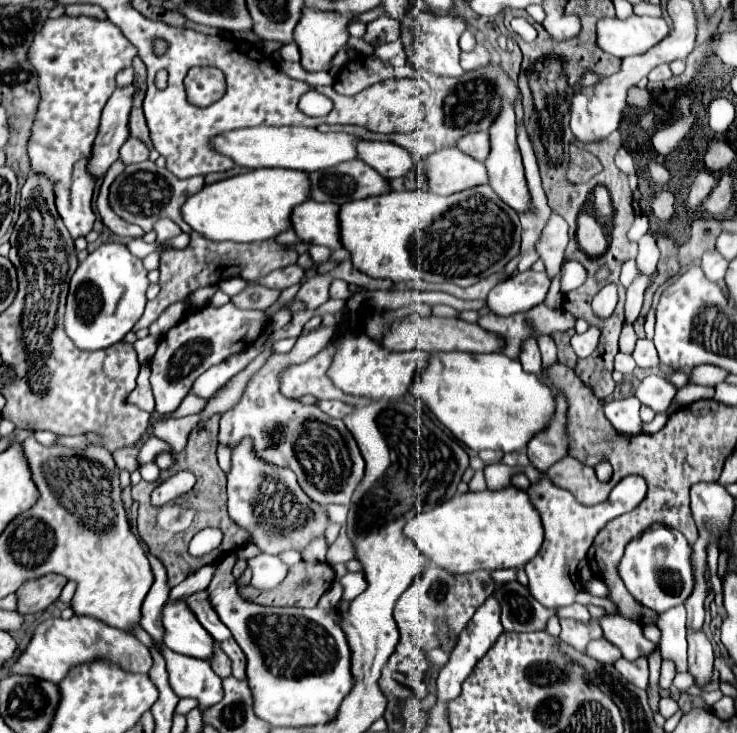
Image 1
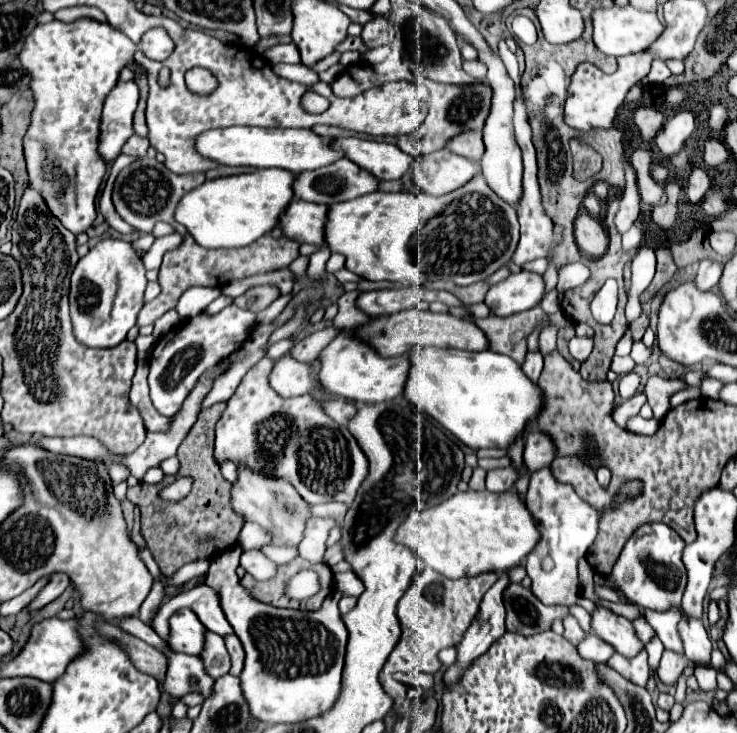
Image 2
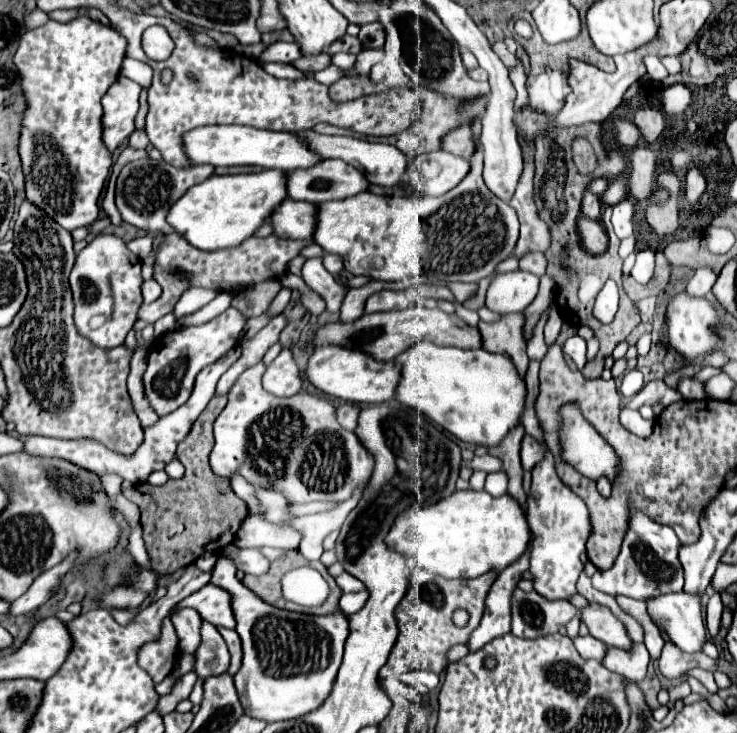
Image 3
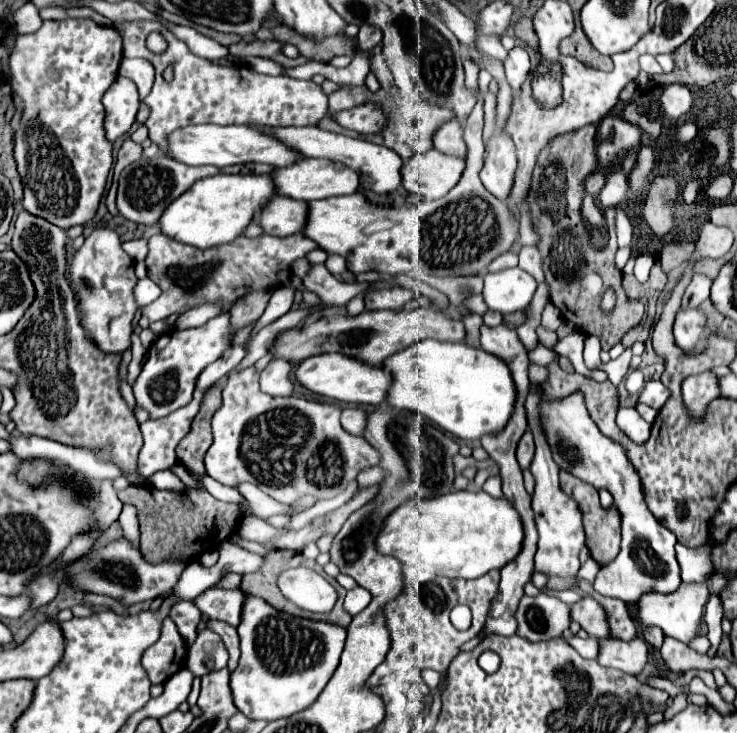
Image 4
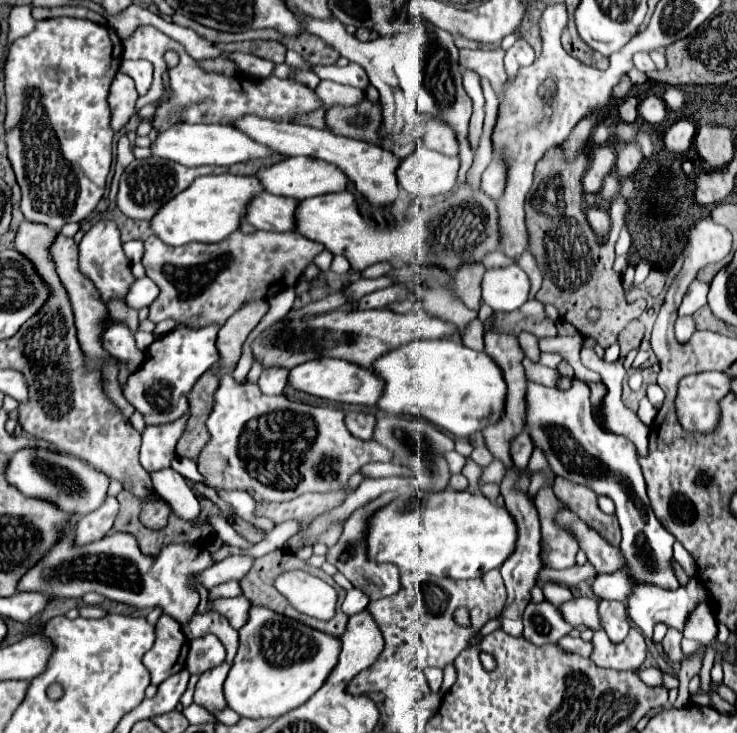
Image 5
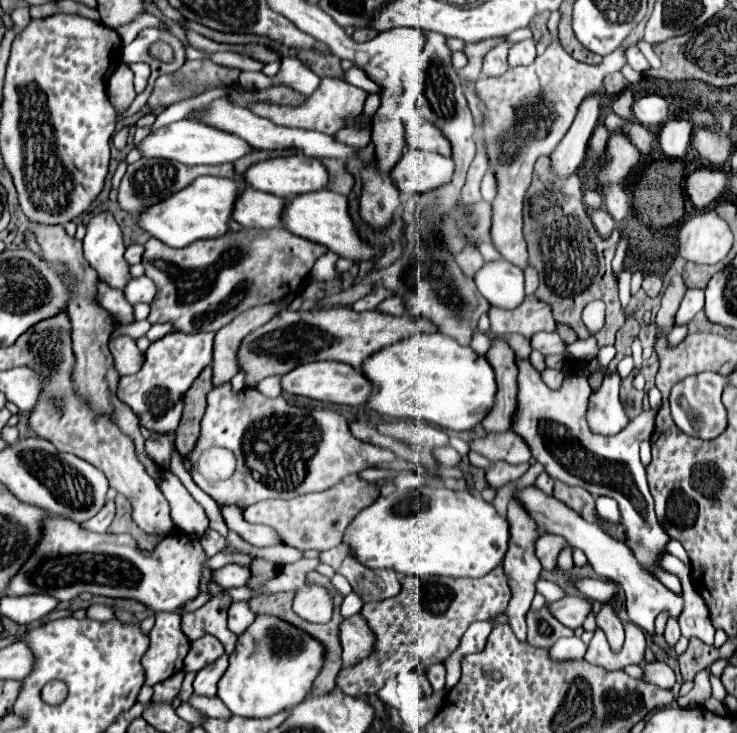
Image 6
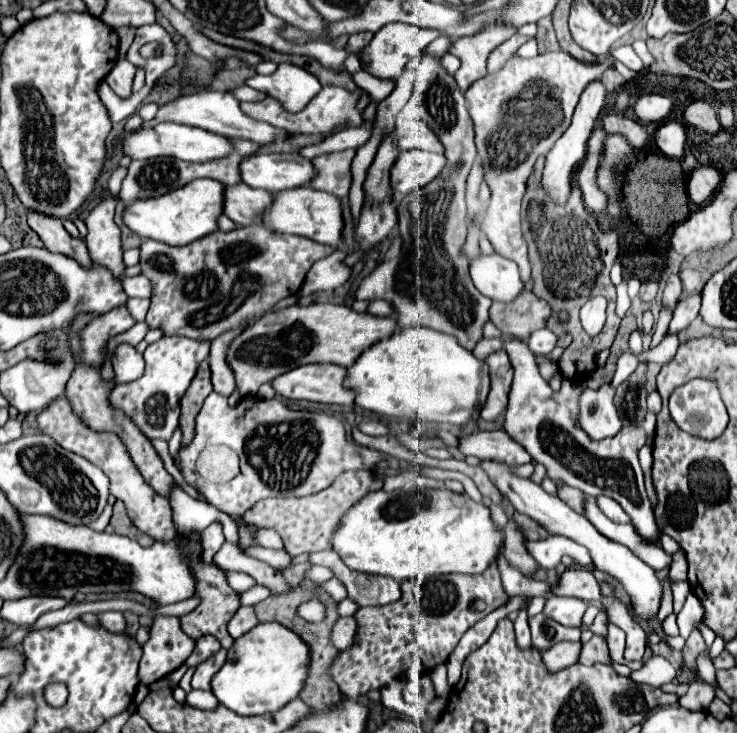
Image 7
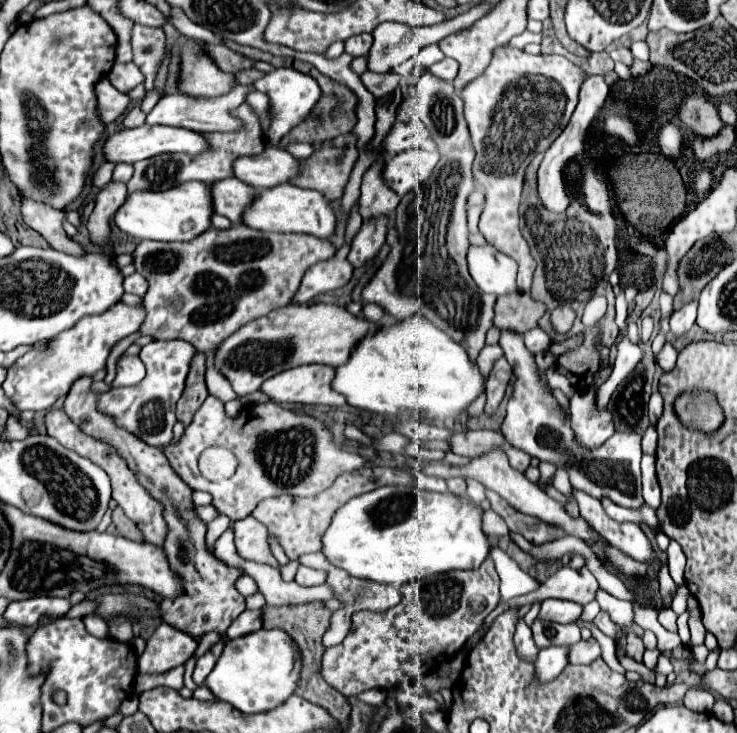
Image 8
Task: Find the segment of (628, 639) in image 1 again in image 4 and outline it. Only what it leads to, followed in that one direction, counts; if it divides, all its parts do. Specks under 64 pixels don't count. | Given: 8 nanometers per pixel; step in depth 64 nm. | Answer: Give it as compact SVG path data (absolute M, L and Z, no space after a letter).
M582 598L578 604L572 606L572 620L576 620L590 636L598 640L614 638L608 624L606 610L602 608L602 604L598 604L592 598Z

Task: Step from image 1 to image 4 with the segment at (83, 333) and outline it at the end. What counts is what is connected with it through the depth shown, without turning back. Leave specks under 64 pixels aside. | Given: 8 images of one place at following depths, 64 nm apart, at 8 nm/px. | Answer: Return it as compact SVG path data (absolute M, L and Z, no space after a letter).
M96 228L74 254L70 264L70 280L78 296L80 324L86 328L96 346L104 352L124 352L130 346L132 320L138 304L134 300L134 284L138 282L134 261L122 248L118 234L110 228Z

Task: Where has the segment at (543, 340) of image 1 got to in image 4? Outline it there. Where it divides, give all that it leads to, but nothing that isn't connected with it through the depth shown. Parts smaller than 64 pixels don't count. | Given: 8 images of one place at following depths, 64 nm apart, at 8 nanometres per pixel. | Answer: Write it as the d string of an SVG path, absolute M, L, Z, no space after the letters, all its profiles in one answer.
M548 304L542 312L542 326L550 332L558 330L558 326L562 324L562 318L560 318L560 310L554 306L554 304Z

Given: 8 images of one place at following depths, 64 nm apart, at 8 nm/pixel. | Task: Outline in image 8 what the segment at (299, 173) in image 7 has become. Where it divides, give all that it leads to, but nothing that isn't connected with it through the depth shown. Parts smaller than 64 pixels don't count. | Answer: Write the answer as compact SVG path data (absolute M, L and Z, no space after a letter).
M266 146L266 150L258 156L244 156L234 162L234 176L260 190L288 184L300 172L300 160L276 146Z

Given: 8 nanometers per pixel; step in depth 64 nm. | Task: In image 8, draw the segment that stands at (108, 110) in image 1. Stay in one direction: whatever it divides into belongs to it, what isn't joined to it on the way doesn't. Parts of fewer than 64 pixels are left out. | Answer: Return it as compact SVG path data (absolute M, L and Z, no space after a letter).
M116 62L114 68L112 68L110 74L108 74L108 80L110 80L110 84L112 84L118 92L126 94L126 92L130 92L136 84L144 82L144 76L140 74L140 70L138 70L136 64L132 64L132 62L128 62L128 64Z

